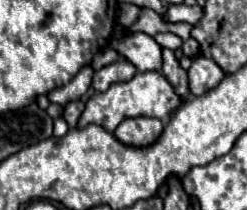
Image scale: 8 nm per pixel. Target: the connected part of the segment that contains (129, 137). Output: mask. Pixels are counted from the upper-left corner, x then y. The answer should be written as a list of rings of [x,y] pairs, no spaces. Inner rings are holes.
[[[133,117],[125,119],[113,135],[123,143],[131,147],[149,147],[153,145],[163,131],[163,123],[155,117]]]

